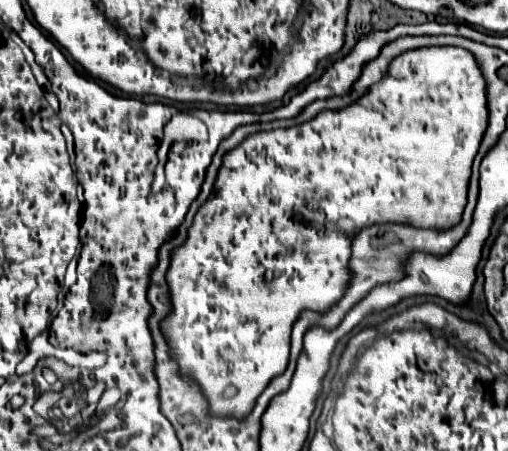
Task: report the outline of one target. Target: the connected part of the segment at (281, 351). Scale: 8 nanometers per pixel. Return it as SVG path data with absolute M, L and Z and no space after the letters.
M423 47L421 51L409 51L399 55L389 65L387 79L373 85L365 99L359 99L355 105L345 107L341 111L323 111L323 115L303 123L301 127L275 129L269 133L249 135L237 149L229 151L219 169L219 177L215 181L215 195L207 199L205 207L199 209L195 221L189 229L187 241L173 251L171 267L167 271L167 283L171 291L173 313L163 321L163 335L173 349L173 357L177 359L181 371L193 377L213 411L213 415L233 415L245 417L253 409L257 395L267 387L267 383L285 371L289 361L289 331L297 321L297 315L303 309L327 311L335 299L341 299L349 281L349 255L351 255L351 237L365 225L373 223L405 223L421 229L447 229L457 225L461 219L461 211L465 209L467 187L471 177L471 165L477 155L481 135L485 133L487 109L485 109L485 79L481 71L477 71L477 61L469 51L457 47Z

